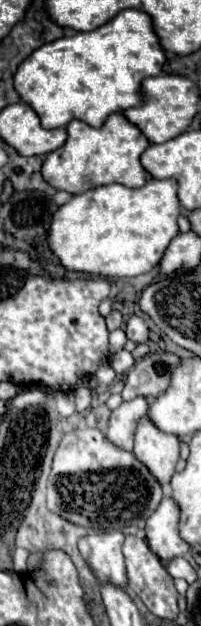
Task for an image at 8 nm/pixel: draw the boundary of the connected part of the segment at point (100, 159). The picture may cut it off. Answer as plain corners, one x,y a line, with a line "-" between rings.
112,113
102,127
90,127
80,119
72,119
66,125
66,143
52,151
42,163
42,177
54,189
68,191
72,195
84,193
92,187
120,183
124,187
142,187
146,183
146,171
140,165
140,155
150,145
128,119
120,113

